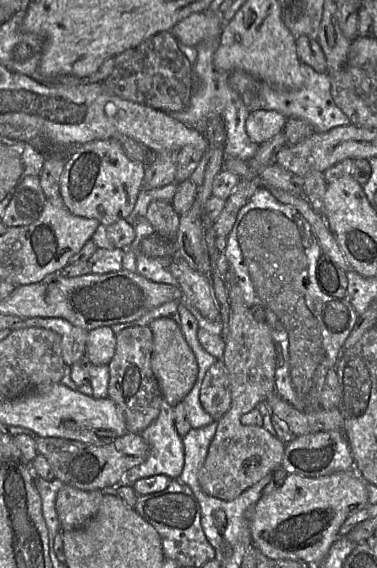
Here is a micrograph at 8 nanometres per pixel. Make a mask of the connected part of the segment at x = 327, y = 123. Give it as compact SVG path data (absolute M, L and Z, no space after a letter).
M220 36L209 38L197 46L197 59L194 64L194 75L199 79L195 85L188 107L179 112L167 112L174 119L197 130L202 119L220 115L224 121L227 138L224 146L225 157L248 161L256 154L259 144L253 142L246 132L246 120L250 112L274 110L286 118L297 117L309 122L316 133L327 132L338 126L347 126L350 119L339 109L332 97L331 80L327 73L319 73L302 63L301 71L305 77L303 86L296 91L274 90L243 70L231 74L219 72L213 64L213 55L218 48Z

